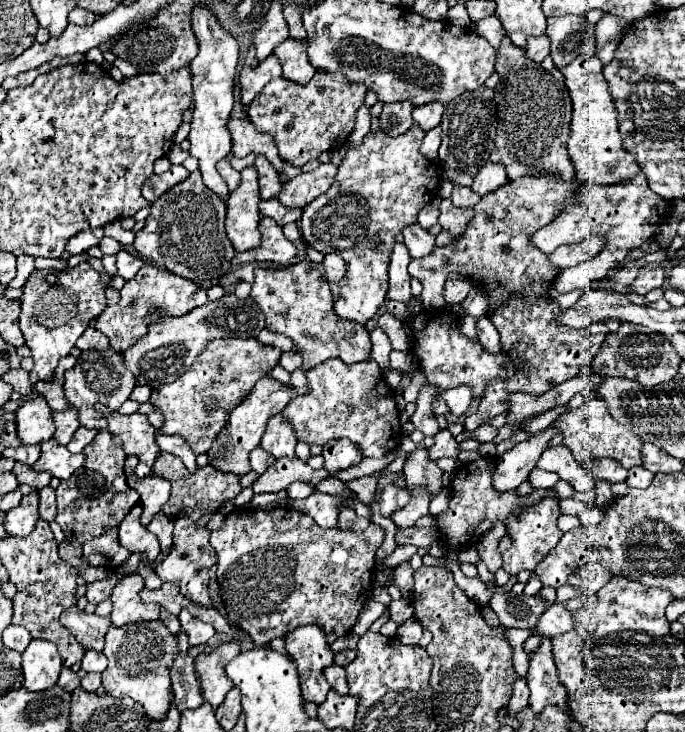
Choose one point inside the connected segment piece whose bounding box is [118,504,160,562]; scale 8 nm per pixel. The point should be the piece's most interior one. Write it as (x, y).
(133, 536)

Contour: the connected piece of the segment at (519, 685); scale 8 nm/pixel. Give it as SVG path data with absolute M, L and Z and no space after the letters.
M518 678L514 682L514 694L510 698L510 704L508 704L508 710L510 714L514 716L520 708L524 708L528 704L528 696L530 696L530 690L526 688L526 678Z

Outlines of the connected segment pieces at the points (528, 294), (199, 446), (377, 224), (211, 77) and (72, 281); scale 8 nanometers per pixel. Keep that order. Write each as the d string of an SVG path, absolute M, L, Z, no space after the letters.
M526 176L514 180L482 196L474 206L474 220L468 224L462 238L452 240L448 246L436 246L432 254L412 260L408 272L412 278L422 282L420 300L425 309L443 308L444 284L448 272L458 272L480 282L484 292L490 296L488 318L500 332L502 348L514 360L522 358L532 364L532 372L518 370L516 376L508 380L492 380L486 386L482 402L474 414L464 422L468 432L474 432L478 426L486 424L492 416L506 412L508 392L530 392L544 394L546 390L570 380L578 374L580 366L590 364L598 354L602 340L606 338L606 328L600 324L590 324L582 330L554 324L554 316L560 312L560 306L548 300L548 286L558 276L558 268L548 262L548 256L530 244L530 236L550 224L562 210L564 204L574 196L580 182L560 182L554 176Z
M254 338L212 340L212 344L194 360L190 370L172 384L152 390L148 402L164 416L164 424L158 432L182 436L194 454L206 454L220 428L226 424L228 412L252 390L258 378L266 376L278 364L280 354L278 348L264 346Z
M416 124L402 136L388 136L384 132L366 134L364 142L358 148L348 148L344 160L340 162L332 188L312 200L302 212L300 230L306 244L316 248L318 252L338 252L346 260L346 276L340 280L340 294L334 302L334 312L344 320L366 324L378 312L378 308L386 300L388 260L392 246L396 244L394 238L398 232L402 232L404 226L416 222L418 212L438 192L440 168L420 154L424 134L426 132Z
M194 6L192 8L190 24L192 24L194 36L198 38L198 54L190 62L192 100L194 100L192 130L188 136L190 156L198 158L204 184L210 190L214 190L222 200L226 200L228 188L216 170L216 162L226 158L230 154L230 148L232 148L226 122L228 122L232 106L234 106L234 94L232 92L234 92L234 76L236 76L236 64L238 64L238 44L236 44L236 38L220 24L218 16L206 6Z
M80 262L68 272L56 272L56 284L46 282L46 276L52 272L54 270L34 270L24 286L24 294L20 296L20 330L26 338L26 346L30 348L34 360L34 370L30 372L32 384L36 384L38 380L50 380L58 360L70 354L70 350L76 346L76 340L82 336L82 332L88 328L94 316L98 316L106 308L106 286L100 282L98 272L88 262Z

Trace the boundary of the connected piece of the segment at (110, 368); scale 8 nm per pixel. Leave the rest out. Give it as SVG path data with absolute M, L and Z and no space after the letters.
M112 348L106 350L106 352L86 350L78 358L76 366L66 372L64 396L66 396L68 404L72 404L74 408L78 408L78 420L80 420L80 424L92 428L92 410L94 410L94 404L102 404L102 406L106 406L110 410L118 410L120 404L128 400L128 396L130 396L130 392L132 392L134 386L136 386L136 378L132 376L130 370L124 368L122 356L118 352L114 352Z

